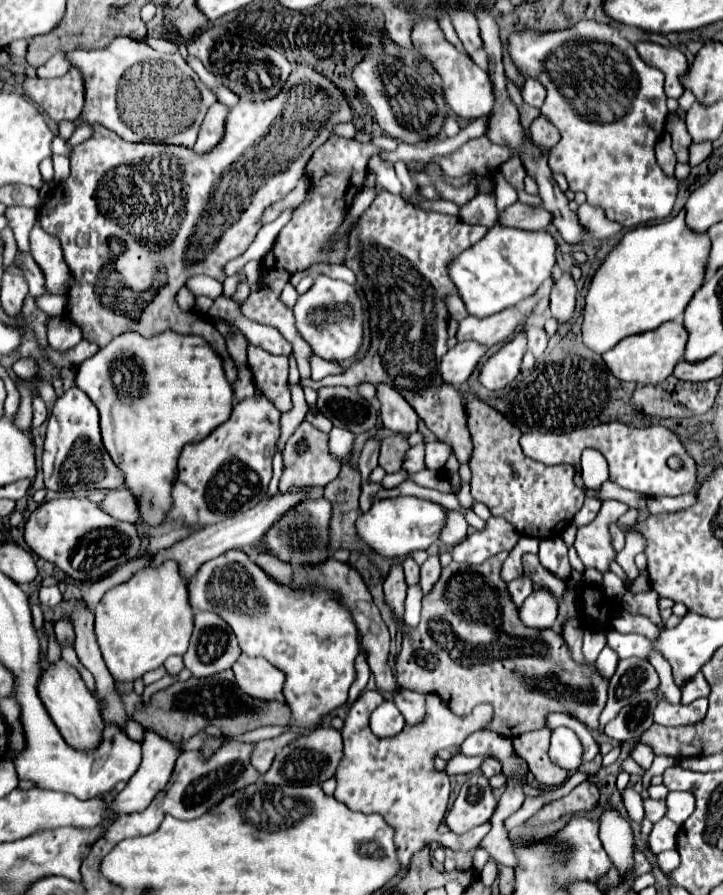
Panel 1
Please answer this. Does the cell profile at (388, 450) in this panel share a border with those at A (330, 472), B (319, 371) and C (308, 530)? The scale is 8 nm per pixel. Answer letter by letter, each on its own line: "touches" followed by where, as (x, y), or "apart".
A: apart
B: apart
C: apart

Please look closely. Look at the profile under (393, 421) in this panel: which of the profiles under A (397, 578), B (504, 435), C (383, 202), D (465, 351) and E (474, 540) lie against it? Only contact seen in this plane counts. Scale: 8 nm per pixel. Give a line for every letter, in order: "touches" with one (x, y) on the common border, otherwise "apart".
A: apart
B: apart
C: touches (403, 397)
D: apart
E: apart

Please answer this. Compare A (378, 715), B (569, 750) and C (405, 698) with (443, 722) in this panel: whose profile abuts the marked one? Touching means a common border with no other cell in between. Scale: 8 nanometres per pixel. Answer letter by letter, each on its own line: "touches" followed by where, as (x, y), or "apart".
A: touches (371, 728)
B: apart
C: touches (423, 714)

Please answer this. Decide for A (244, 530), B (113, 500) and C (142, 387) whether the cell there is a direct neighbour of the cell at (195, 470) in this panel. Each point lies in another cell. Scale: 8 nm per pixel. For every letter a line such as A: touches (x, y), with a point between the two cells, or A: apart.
A: touches (236, 513)
B: apart
C: touches (181, 452)

